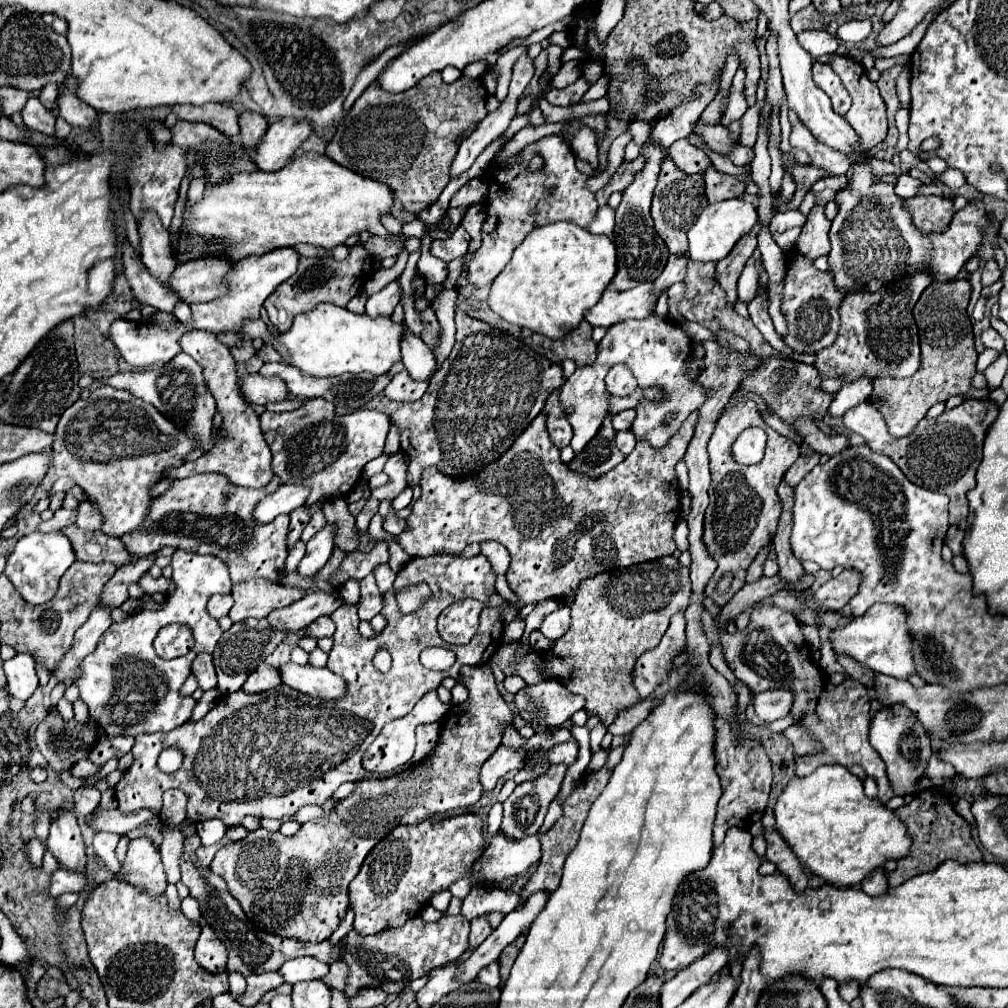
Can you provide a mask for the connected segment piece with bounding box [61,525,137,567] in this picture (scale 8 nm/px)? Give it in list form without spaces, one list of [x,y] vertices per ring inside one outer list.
[[[67,525],[61,529],[63,535],[71,541],[75,549],[77,561],[89,561],[89,563],[113,563],[117,567],[135,561],[137,557],[131,557],[123,543],[117,537],[107,537],[103,531],[81,531],[77,525]]]

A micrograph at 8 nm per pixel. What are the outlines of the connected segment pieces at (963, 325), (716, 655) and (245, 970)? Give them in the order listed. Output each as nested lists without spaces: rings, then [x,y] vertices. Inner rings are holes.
[[[955,279],[955,281],[933,281],[921,295],[921,299],[917,301],[913,315],[919,327],[919,339],[921,339],[921,365],[917,369],[917,373],[909,379],[895,379],[895,377],[877,377],[873,381],[873,393],[869,403],[875,405],[875,409],[881,411],[881,415],[887,421],[889,433],[893,437],[903,437],[907,433],[913,431],[913,427],[927,415],[927,411],[939,403],[939,401],[947,401],[951,395],[967,395],[967,397],[975,397],[975,399],[987,399],[989,397],[989,389],[973,389],[971,387],[971,377],[975,375],[975,361],[977,361],[977,353],[975,353],[975,345],[973,345],[973,327],[969,323],[967,317],[967,303],[969,303],[969,295],[971,295],[971,285],[967,279]],[[933,349],[951,349],[949,353],[937,353],[939,357],[933,361]]]
[[[717,642],[715,645],[712,645],[711,649],[712,650],[710,650],[709,653],[710,664],[717,672],[721,673],[734,687],[734,683],[736,683],[738,679],[735,677],[734,673],[727,665],[722,650],[719,650],[722,649],[720,643]]]
[[[193,833],[191,837],[185,839],[185,851],[181,857],[181,881],[189,887],[191,897],[195,897],[201,905],[201,915],[205,917],[205,921],[213,927],[213,931],[217,933],[217,937],[225,943],[227,951],[229,951],[229,963],[227,969],[229,973],[239,971],[245,977],[251,973],[263,973],[263,971],[279,971],[279,967],[295,957],[303,957],[303,955],[311,955],[317,961],[323,963],[333,963],[339,961],[341,955],[341,945],[329,945],[329,941],[323,943],[301,943],[295,939],[287,939],[287,937],[279,937],[279,935],[271,935],[265,933],[257,927],[253,927],[253,923],[247,919],[247,915],[243,913],[241,905],[237,903],[235,897],[231,897],[231,893],[227,891],[227,885],[223,883],[223,879],[219,875],[215,875],[213,871],[209,871],[207,867],[199,867],[197,859],[195,859],[195,849],[201,845],[199,835]]]

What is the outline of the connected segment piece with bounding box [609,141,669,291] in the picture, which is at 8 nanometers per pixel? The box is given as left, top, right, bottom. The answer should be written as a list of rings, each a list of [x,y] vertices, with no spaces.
[[[647,141],[643,145],[643,157],[645,157],[645,167],[635,175],[633,183],[623,191],[623,199],[621,199],[619,207],[615,209],[617,215],[615,215],[615,239],[613,239],[613,243],[617,247],[617,273],[615,273],[609,287],[617,289],[617,291],[627,291],[627,289],[639,285],[641,281],[659,277],[659,273],[663,271],[667,257],[669,257],[667,245],[655,233],[653,219],[649,215],[653,189],[657,185],[657,175],[661,169],[661,161],[665,157],[665,149],[655,145],[653,141]]]

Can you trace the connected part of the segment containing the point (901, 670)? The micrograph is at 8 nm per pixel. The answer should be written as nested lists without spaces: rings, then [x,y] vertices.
[[[873,605],[861,617],[853,617],[845,627],[831,629],[827,639],[835,655],[849,655],[855,661],[871,667],[875,673],[883,673],[895,679],[905,679],[915,673],[915,663],[911,655],[911,635],[907,631],[907,615],[897,605]]]

